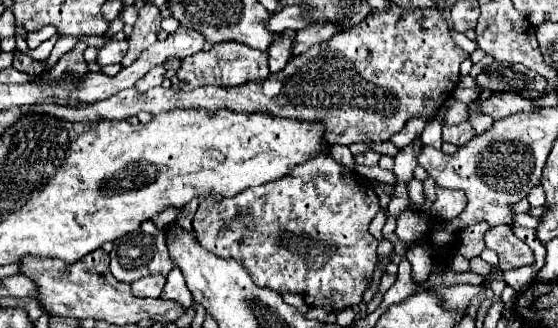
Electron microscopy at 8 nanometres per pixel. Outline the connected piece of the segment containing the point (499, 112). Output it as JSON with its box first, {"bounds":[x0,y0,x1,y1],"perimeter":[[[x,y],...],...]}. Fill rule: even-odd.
{"bounds":[476,92,538,120],"perimeter":[[[492,92],[490,98],[486,98],[486,100],[478,98],[476,104],[484,114],[490,114],[494,120],[500,120],[500,118],[504,118],[508,114],[516,114],[516,112],[538,110],[530,98],[522,98],[512,92]]]}

